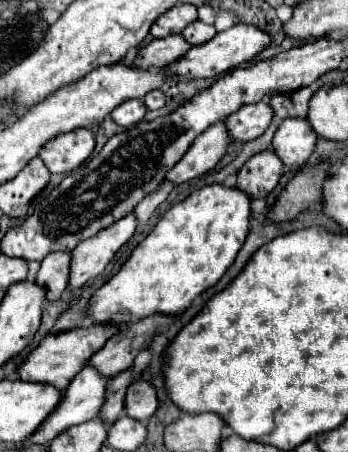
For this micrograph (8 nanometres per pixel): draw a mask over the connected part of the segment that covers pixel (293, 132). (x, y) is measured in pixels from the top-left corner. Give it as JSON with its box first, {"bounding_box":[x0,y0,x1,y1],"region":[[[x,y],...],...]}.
{"bounding_box":[272,118,318,168],"region":[[[286,118],[274,134],[272,148],[284,166],[300,168],[308,162],[310,154],[314,152],[316,140],[318,136],[308,124],[308,120]]]}

